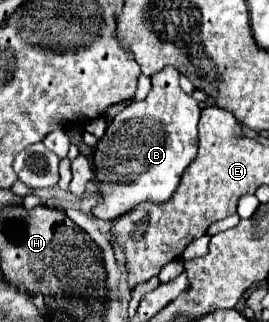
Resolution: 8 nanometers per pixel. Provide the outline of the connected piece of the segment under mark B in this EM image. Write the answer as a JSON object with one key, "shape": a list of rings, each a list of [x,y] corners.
{"shape":[[[170,65],[154,73],[150,79],[152,89],[148,97],[124,107],[96,145],[94,169],[98,177],[104,177],[104,193],[100,193],[98,199],[100,205],[92,209],[96,219],[112,221],[142,203],[162,205],[170,201],[184,171],[196,157],[200,121],[198,101],[180,89],[180,75]]]}

